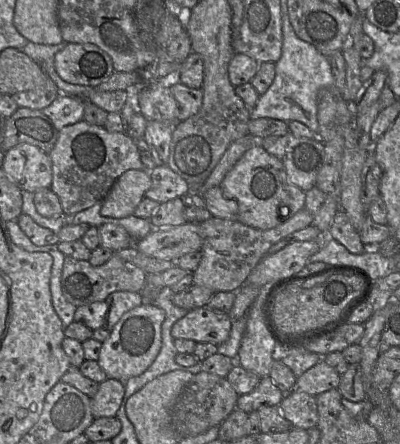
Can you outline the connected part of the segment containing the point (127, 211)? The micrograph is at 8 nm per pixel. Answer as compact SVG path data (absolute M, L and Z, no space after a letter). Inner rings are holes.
M128 170L120 175L101 202L100 214L110 218L124 218L134 214L151 187L151 178L144 170Z

